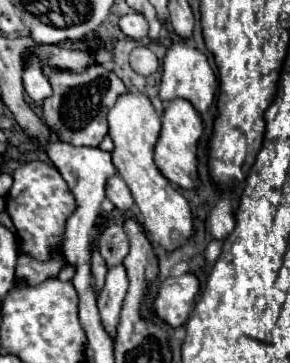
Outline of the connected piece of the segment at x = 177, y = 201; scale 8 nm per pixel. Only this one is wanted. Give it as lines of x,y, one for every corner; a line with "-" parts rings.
134,88
118,96
116,104
108,112
108,136
114,142
112,164
116,172
128,184
136,206
140,210
142,226
148,230
152,242
164,250
174,250
184,244
192,234
192,214
186,198
162,176
154,164
154,146
160,134
160,116
156,114
150,98

